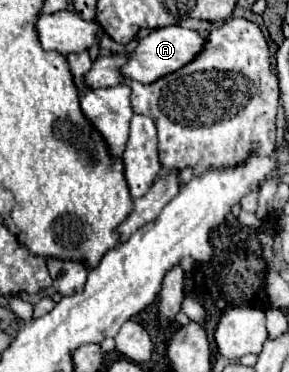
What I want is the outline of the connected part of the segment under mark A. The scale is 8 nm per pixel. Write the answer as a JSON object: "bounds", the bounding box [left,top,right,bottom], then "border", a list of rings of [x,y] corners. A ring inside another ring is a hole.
{"bounds":[121,25,207,85],"border":[[[179,25],[155,29],[151,35],[143,37],[139,41],[137,49],[129,55],[129,63],[121,67],[121,73],[127,79],[135,79],[145,85],[153,83],[153,81],[161,79],[163,75],[169,75],[171,71],[177,71],[179,67],[185,67],[187,63],[191,63],[191,59],[195,59],[195,55],[199,55],[199,51],[203,51],[203,43],[207,43],[207,37],[193,29],[185,29]]]}

